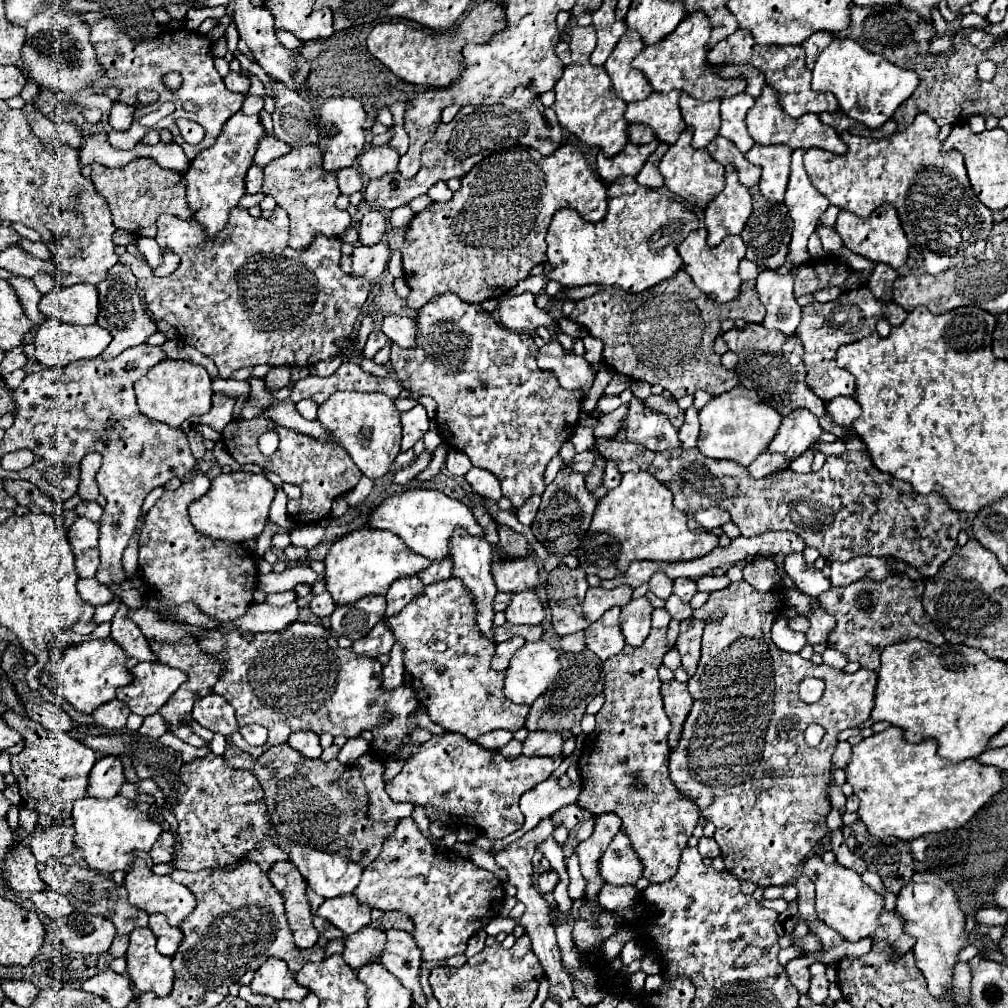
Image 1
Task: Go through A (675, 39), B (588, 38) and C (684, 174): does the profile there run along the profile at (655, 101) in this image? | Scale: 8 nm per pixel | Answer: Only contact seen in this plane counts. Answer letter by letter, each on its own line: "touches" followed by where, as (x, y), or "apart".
A: touches (667, 93)
B: touches (624, 115)
C: touches (678, 136)

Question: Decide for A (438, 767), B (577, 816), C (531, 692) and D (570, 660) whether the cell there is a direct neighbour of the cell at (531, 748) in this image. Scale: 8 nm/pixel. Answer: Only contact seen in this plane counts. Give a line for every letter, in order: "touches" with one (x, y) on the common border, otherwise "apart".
A: touches (541, 756)
B: apart
C: apart
D: touches (546, 731)

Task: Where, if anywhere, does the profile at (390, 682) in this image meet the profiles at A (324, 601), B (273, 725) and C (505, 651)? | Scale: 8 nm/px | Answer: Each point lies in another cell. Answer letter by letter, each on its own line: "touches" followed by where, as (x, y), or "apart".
A: apart
B: touches (382, 682)
C: apart

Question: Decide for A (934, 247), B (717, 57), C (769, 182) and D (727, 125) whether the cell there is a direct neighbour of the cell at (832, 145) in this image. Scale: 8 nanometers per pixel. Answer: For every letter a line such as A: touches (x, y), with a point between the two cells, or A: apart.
A: touches (829, 151)
B: touches (782, 107)
C: touches (776, 144)
D: touches (746, 123)

